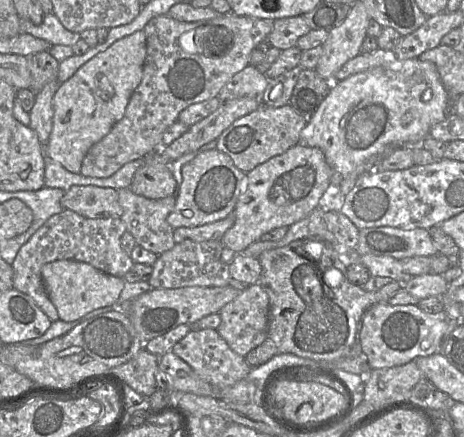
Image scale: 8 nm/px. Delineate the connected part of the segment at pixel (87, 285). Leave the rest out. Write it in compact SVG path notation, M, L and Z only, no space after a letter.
M56 260L45 264L41 277L59 319L72 322L95 309L114 305L124 287L124 278L106 274L88 263L77 260Z

